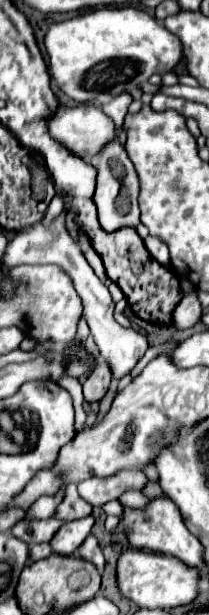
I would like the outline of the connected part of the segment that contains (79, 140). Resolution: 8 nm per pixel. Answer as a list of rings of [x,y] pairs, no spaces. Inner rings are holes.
[[[78,104],[74,108],[62,108],[50,116],[48,132],[54,140],[66,146],[80,158],[90,158],[100,152],[100,146],[114,134],[112,120],[94,104]]]

